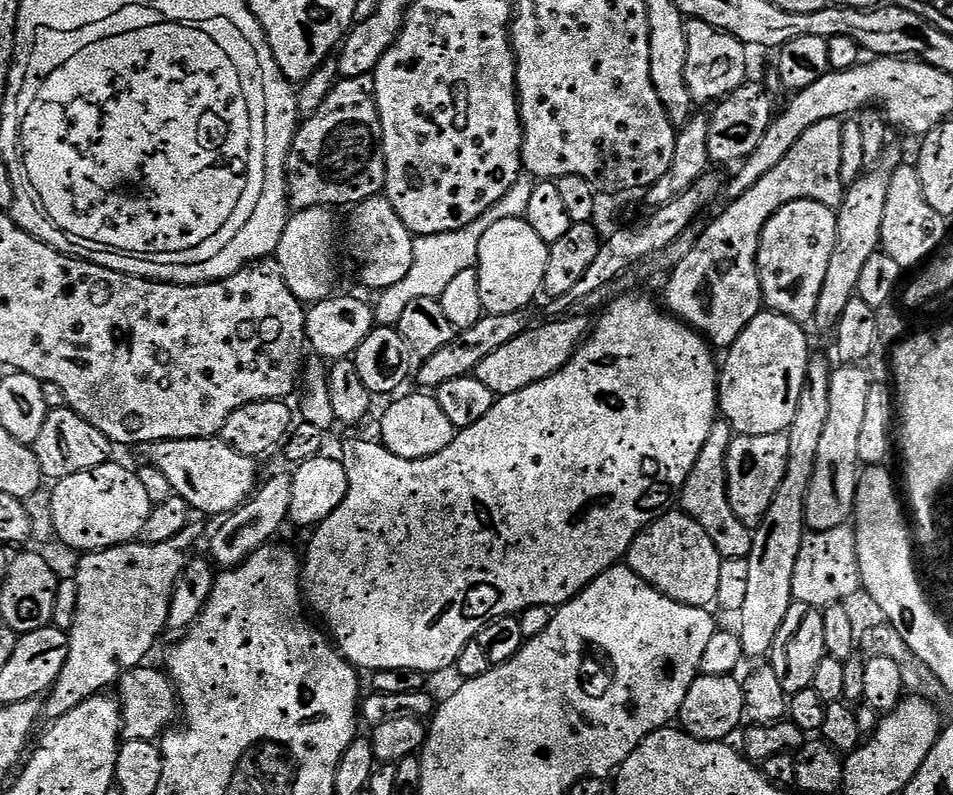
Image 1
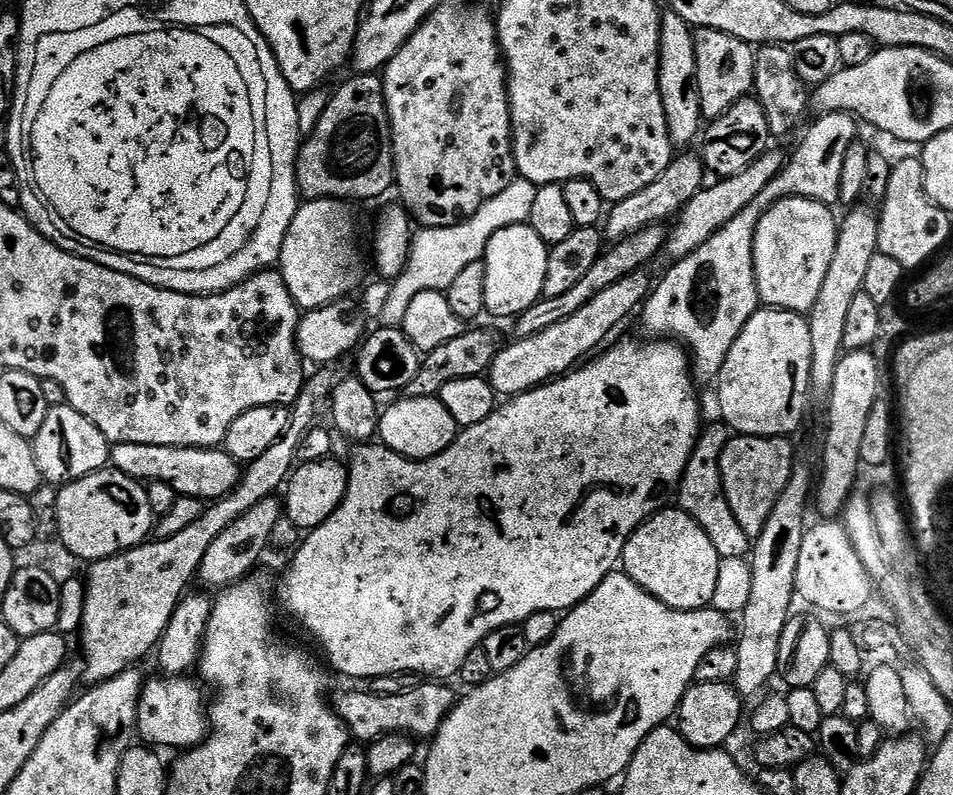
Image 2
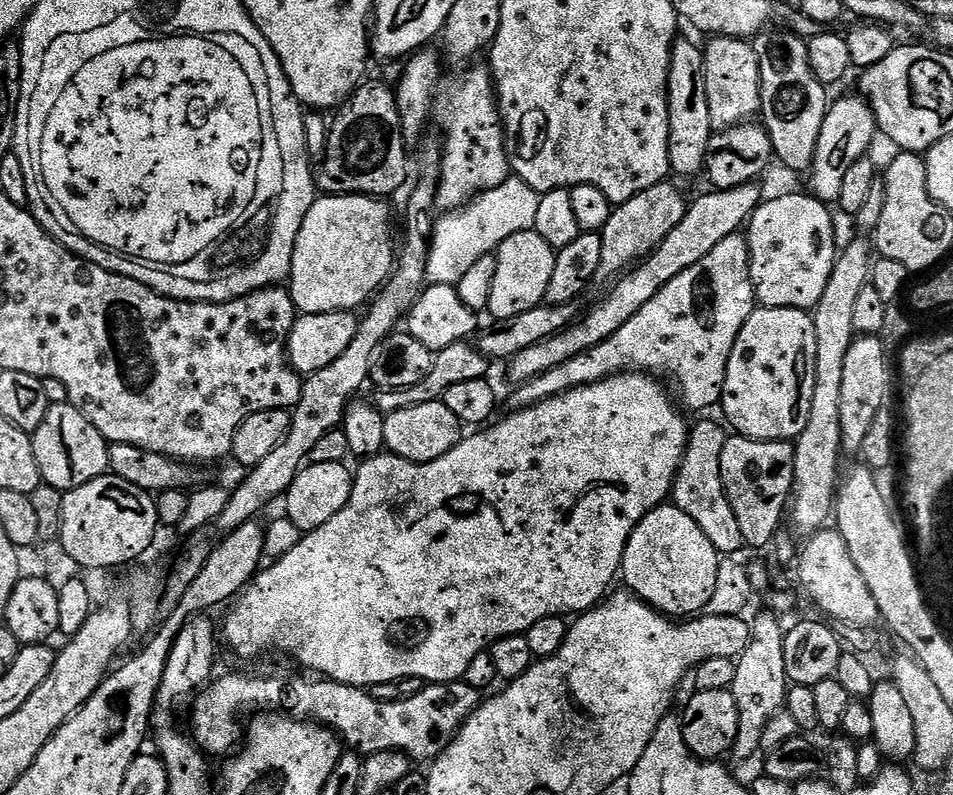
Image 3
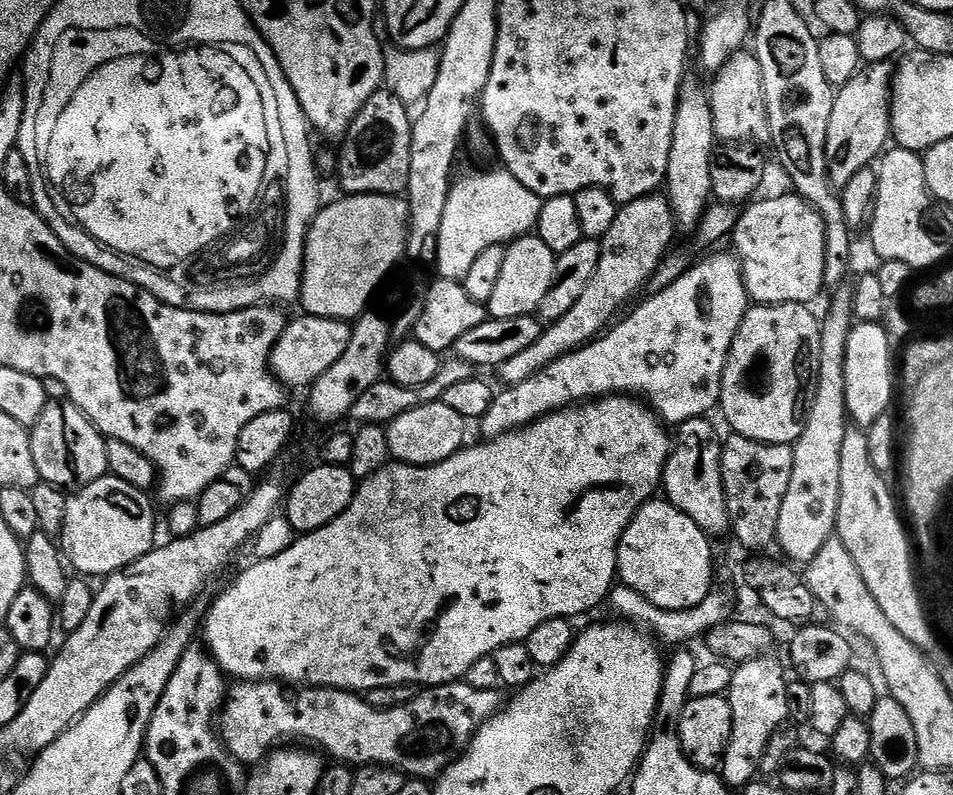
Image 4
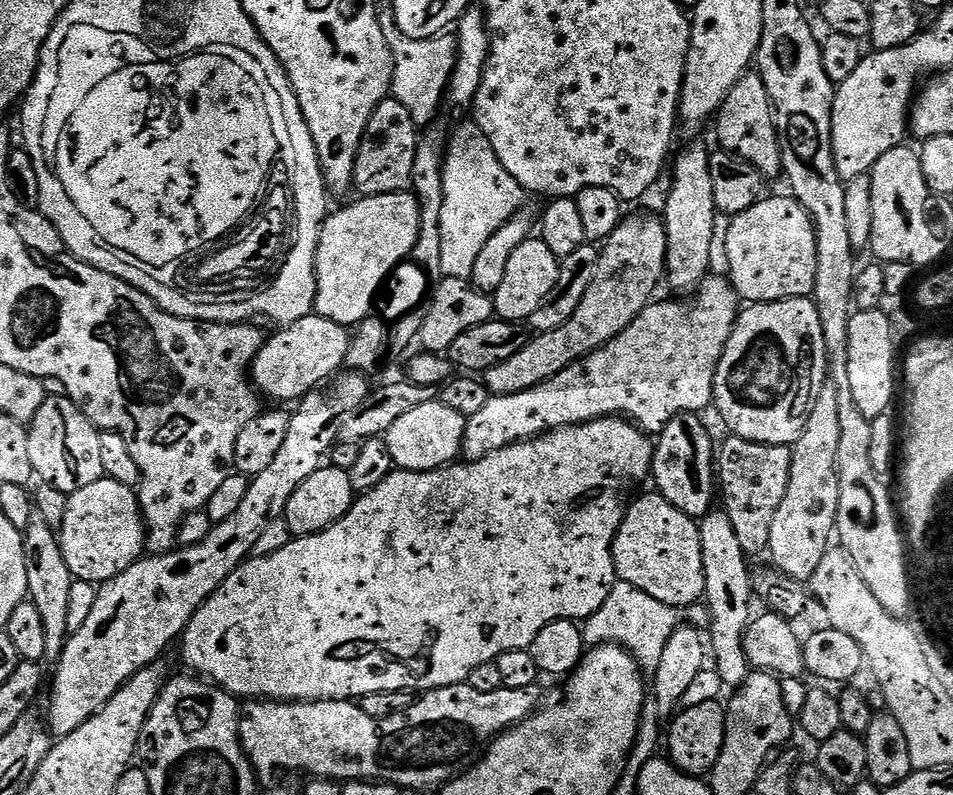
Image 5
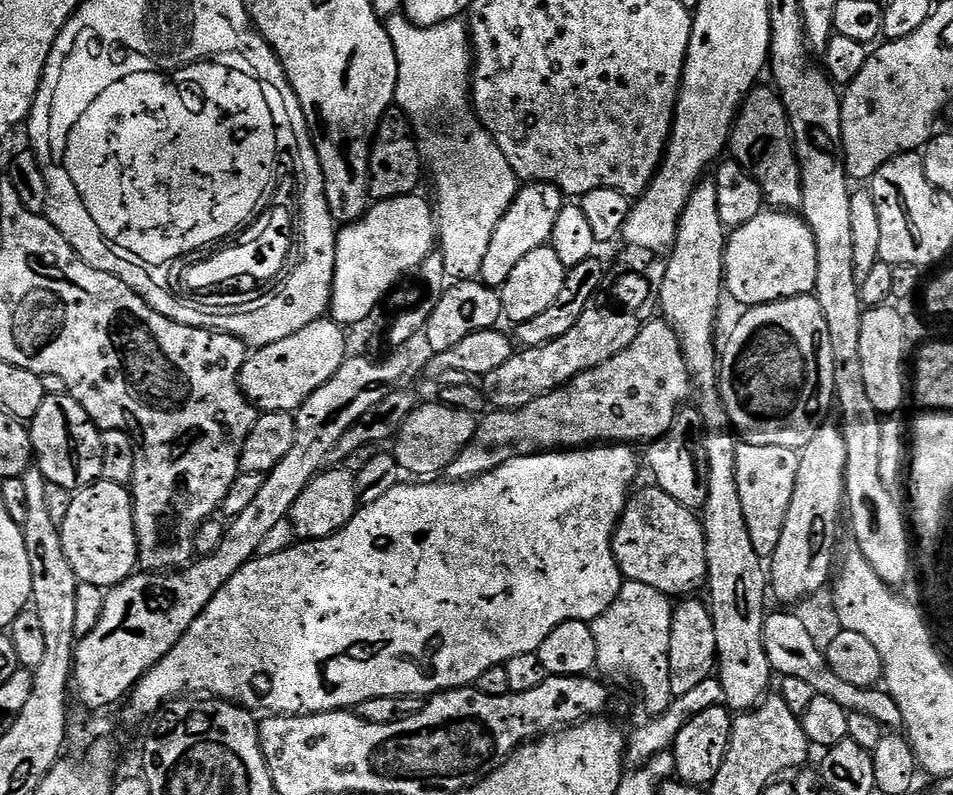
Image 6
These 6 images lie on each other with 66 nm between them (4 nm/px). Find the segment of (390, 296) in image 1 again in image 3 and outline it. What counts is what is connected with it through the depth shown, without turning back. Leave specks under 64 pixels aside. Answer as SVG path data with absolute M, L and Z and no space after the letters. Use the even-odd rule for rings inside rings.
M510 178L502 182L502 186L491 188L488 192L481 192L479 196L473 196L471 200L462 208L457 208L455 212L441 215L436 221L435 229L432 233L432 242L428 250L428 259L424 265L424 275L428 284L459 284L462 274L478 262L478 258L491 256L499 248L506 238L510 238L519 232L531 232L536 227L538 218L538 202L541 193L535 192L524 180Z

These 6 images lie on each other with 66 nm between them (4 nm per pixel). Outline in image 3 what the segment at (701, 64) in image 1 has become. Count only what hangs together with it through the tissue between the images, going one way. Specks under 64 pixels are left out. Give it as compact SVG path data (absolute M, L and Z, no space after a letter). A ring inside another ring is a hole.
M712 36L709 44L703 45L704 81L706 82L706 102L710 104L710 122L713 129L729 128L735 124L751 121L760 110L760 71L758 54L747 39L739 36Z

